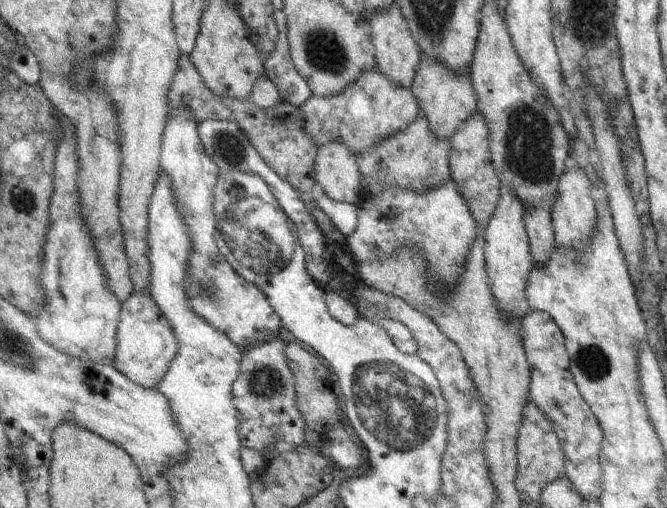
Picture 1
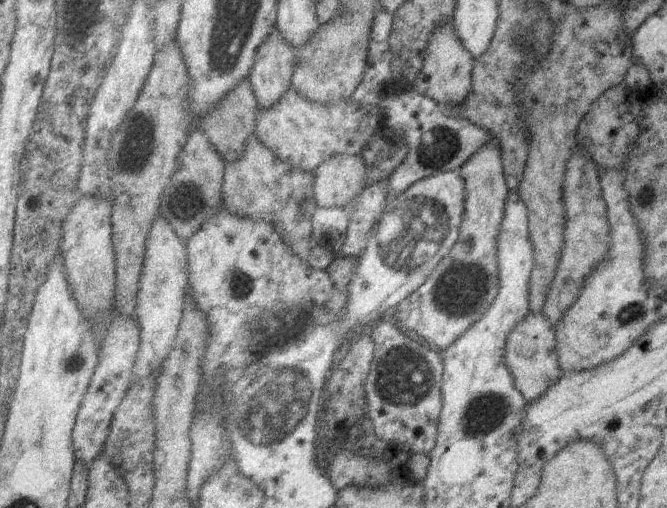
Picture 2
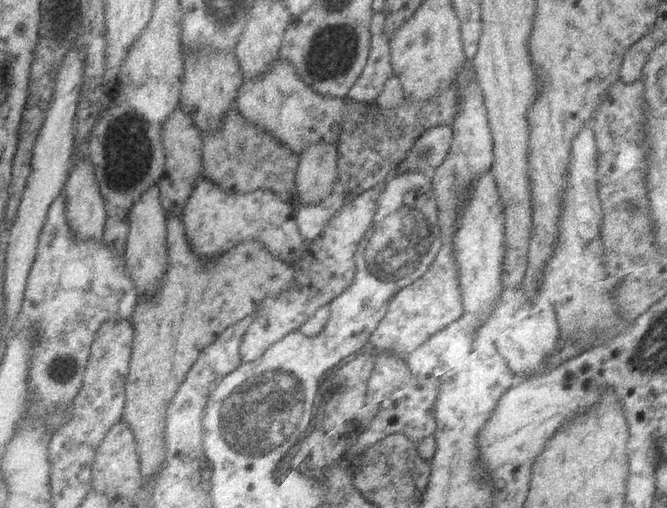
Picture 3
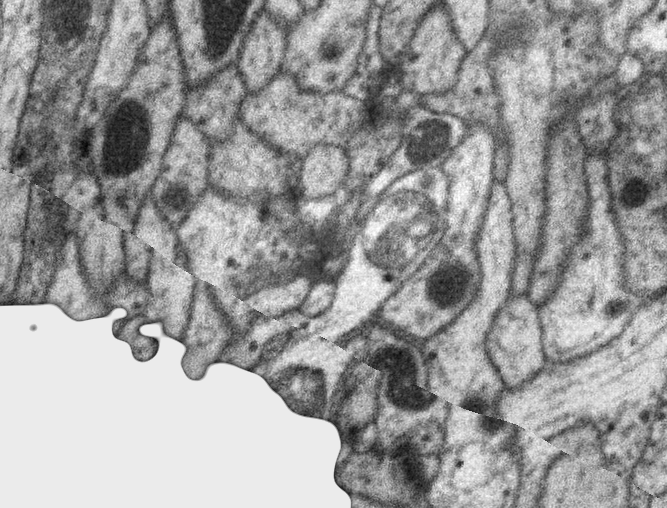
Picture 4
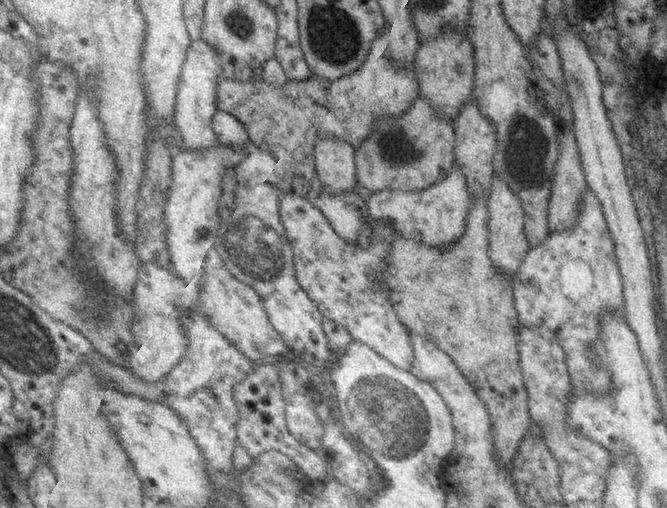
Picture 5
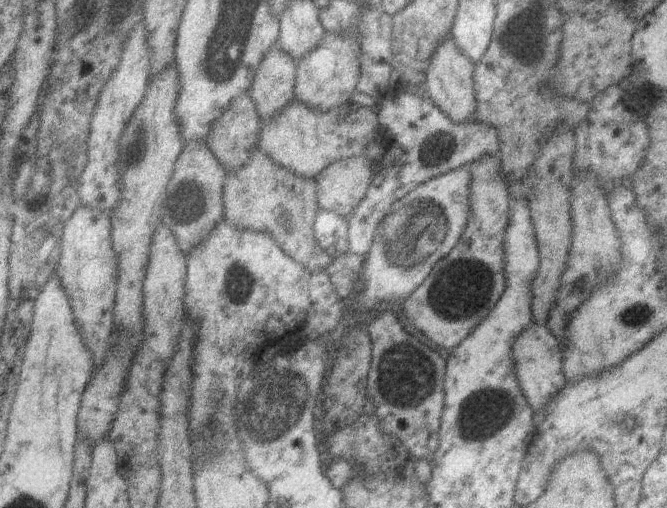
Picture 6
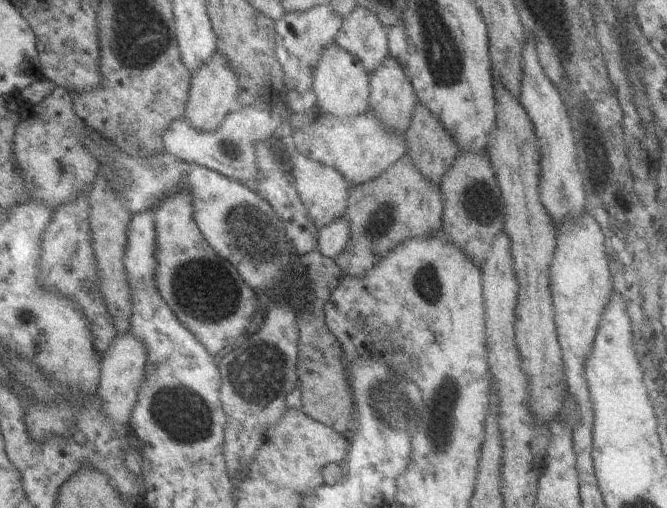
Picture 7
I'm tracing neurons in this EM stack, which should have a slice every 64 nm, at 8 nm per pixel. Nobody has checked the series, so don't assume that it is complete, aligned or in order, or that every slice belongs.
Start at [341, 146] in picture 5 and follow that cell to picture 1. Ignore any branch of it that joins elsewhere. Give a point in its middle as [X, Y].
[334, 168]

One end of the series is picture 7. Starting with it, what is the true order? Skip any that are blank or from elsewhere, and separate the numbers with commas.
7, 6, 2, 4, 1, 3, 5

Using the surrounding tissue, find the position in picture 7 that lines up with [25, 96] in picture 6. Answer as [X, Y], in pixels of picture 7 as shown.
[641, 96]

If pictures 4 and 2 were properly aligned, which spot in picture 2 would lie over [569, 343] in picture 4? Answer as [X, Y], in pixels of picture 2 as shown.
[580, 348]

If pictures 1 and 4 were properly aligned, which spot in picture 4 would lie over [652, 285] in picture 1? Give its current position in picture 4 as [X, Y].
[25, 290]

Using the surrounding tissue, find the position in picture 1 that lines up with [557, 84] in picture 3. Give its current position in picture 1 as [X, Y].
[99, 78]

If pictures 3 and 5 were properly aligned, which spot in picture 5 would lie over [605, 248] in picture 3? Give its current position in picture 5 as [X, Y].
[58, 232]

